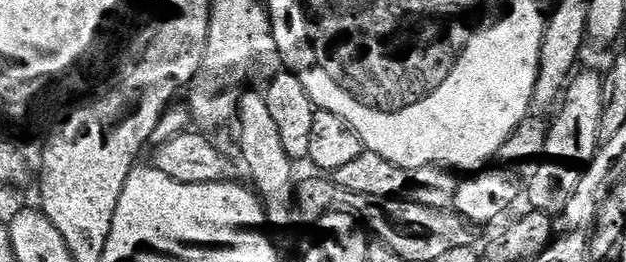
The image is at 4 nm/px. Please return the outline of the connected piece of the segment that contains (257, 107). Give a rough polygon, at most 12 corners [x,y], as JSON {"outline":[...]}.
{"outline":[[260,91],[241,93],[241,156],[265,218],[289,228],[293,161]]}

